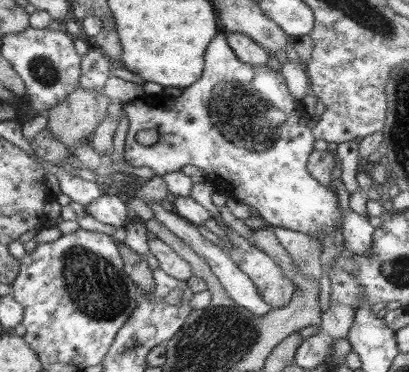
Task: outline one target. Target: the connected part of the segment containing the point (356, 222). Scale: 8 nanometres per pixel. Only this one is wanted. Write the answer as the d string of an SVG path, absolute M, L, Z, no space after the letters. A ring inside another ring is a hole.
M351 208L342 211L340 223L345 249L354 254L370 254L371 236L374 228L367 218L355 213Z

